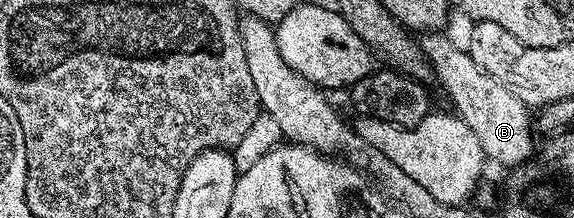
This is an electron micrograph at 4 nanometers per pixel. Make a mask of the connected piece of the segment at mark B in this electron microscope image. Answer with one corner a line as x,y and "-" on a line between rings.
434,30
423,35
420,40
422,55
432,69
433,79
439,80
450,100
454,103
453,111
480,138
482,152
491,161
505,166
517,166
535,155
534,132
531,109
508,86
496,82
471,58
465,47
457,48
441,31

